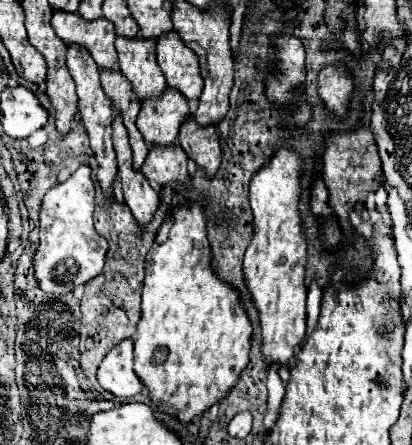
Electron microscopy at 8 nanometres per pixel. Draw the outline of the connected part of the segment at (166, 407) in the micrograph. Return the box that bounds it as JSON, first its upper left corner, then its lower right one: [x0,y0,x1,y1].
[97,206,251,424]

